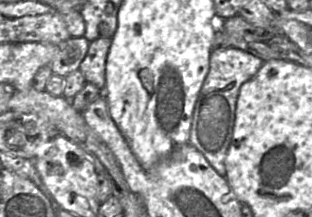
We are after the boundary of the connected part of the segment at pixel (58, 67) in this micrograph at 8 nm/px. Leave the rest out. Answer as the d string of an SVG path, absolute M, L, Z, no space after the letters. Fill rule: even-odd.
M85 37L69 38L58 45L57 53L51 63L53 74L65 77L79 69L85 58L90 42Z

